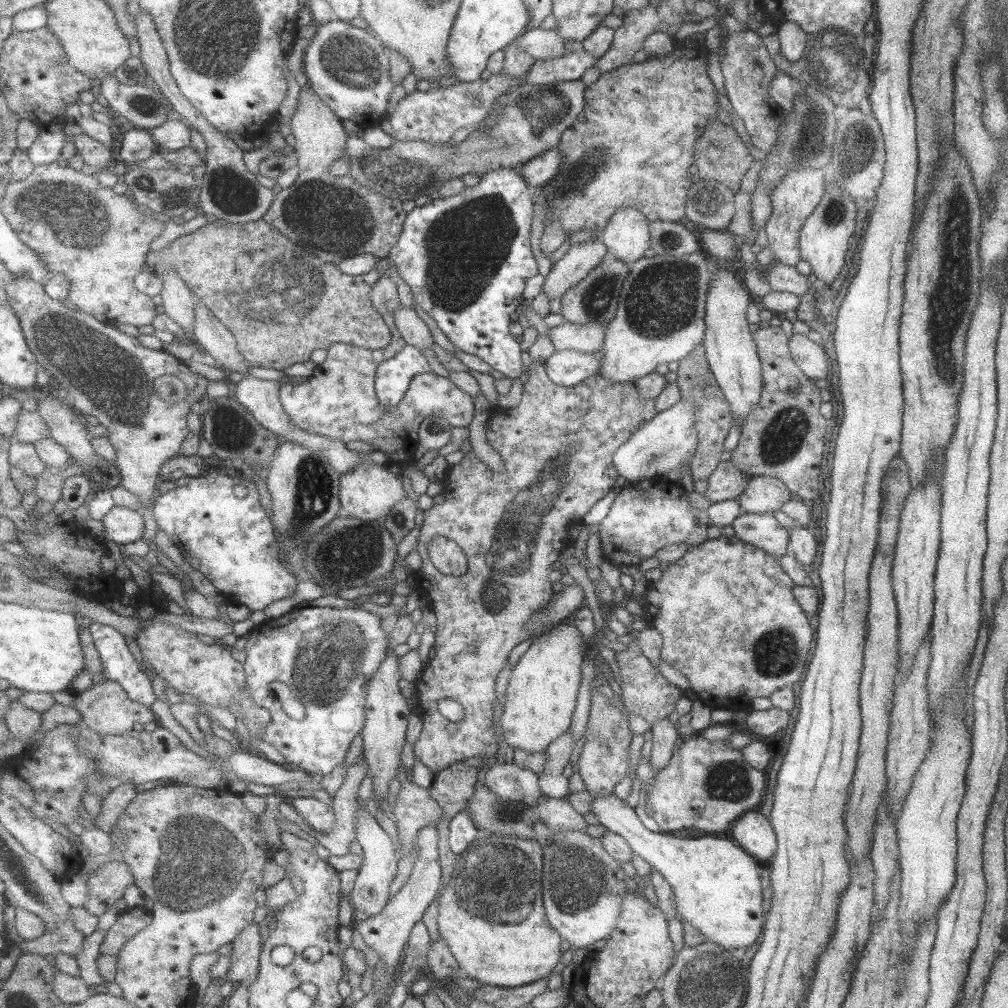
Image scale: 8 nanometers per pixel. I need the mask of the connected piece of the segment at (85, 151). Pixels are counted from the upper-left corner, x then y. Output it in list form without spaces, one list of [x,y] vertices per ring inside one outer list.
[[[82,133],[76,137],[75,144],[80,157],[85,162],[85,171],[99,174],[103,170],[110,170],[112,166],[112,150],[92,135]]]

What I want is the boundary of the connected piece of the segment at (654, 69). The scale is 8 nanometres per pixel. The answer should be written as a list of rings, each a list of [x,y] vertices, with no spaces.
[[[683,50],[674,54],[674,56],[664,55],[659,58],[647,58],[644,62],[635,62],[619,66],[607,73],[601,73],[598,80],[586,87],[586,108],[583,110],[586,117],[586,123],[578,123],[571,126],[562,138],[559,151],[564,157],[564,166],[560,172],[548,183],[545,184],[545,196],[551,202],[551,213],[547,216],[547,224],[550,225],[557,218],[563,222],[566,232],[572,236],[575,232],[581,230],[604,231],[607,228],[609,220],[613,218],[622,208],[637,208],[649,220],[668,222],[686,221],[685,210],[688,200],[688,188],[692,184],[692,173],[694,171],[694,151],[698,139],[703,135],[707,122],[710,118],[718,116],[718,98],[710,76],[708,75],[708,60],[706,56],[695,56],[690,50]]]

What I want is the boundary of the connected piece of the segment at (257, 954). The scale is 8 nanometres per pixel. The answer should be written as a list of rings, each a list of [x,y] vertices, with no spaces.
[[[252,924],[233,942],[233,967],[226,980],[237,985],[244,981],[256,983],[260,979],[264,945],[260,924]]]

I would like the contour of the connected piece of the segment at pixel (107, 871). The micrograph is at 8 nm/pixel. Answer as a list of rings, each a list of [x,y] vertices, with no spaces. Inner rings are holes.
[[[112,861],[90,878],[90,900],[84,907],[90,914],[100,917],[113,908],[126,890],[137,884],[136,875],[126,861]]]

